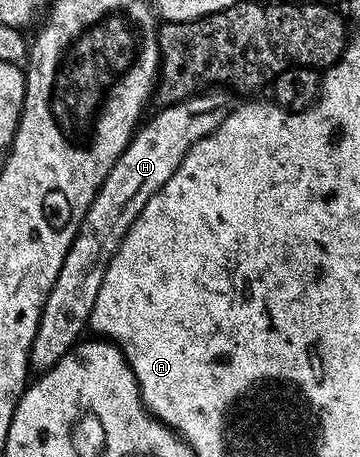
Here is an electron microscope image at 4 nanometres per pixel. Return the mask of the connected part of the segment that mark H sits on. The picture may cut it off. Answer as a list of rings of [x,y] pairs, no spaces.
[[[216,86],[197,96],[190,96],[187,100],[160,107],[160,112],[152,120],[144,119],[135,129],[131,145],[119,155],[113,170],[109,170],[105,182],[97,190],[69,246],[69,254],[65,254],[65,262],[61,262],[57,282],[53,282],[49,298],[45,298],[37,334],[31,347],[30,367],[36,373],[48,372],[65,353],[80,343],[84,335],[82,332],[88,331],[91,311],[97,302],[105,270],[117,254],[125,234],[131,229],[141,210],[145,210],[149,198],[153,198],[153,194],[157,194],[157,190],[165,186],[173,170],[181,166],[187,151],[201,138],[215,132],[217,126],[221,126],[233,107],[230,95],[232,96],[230,91]]]

